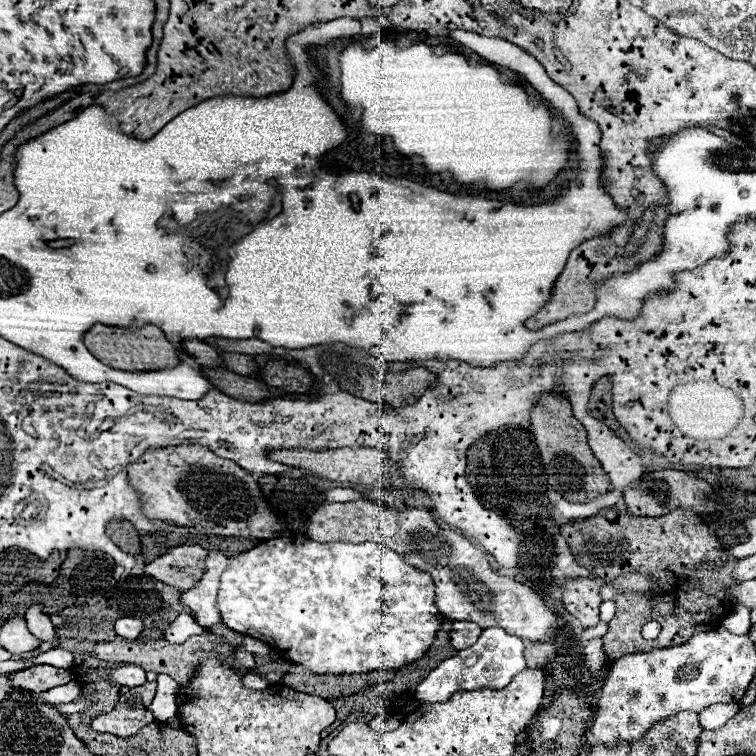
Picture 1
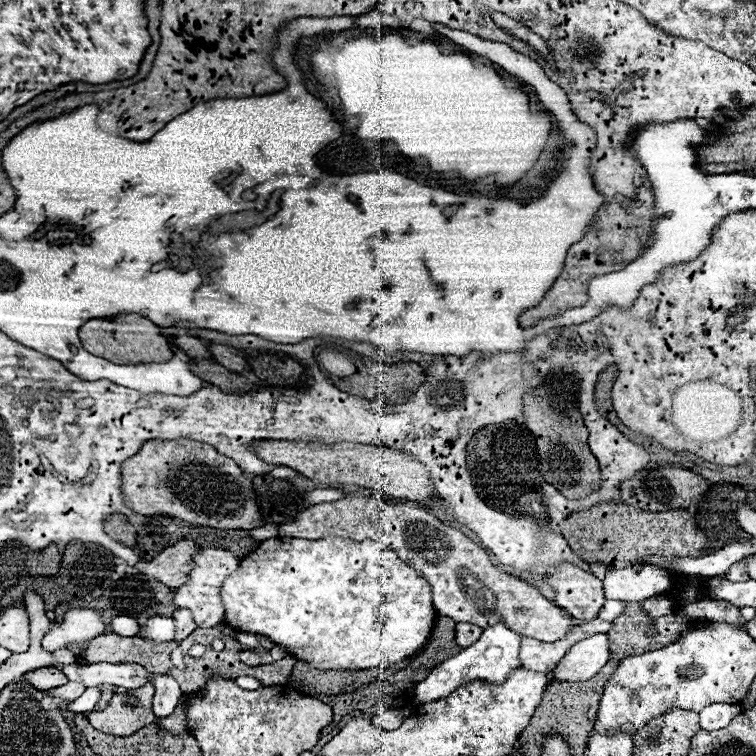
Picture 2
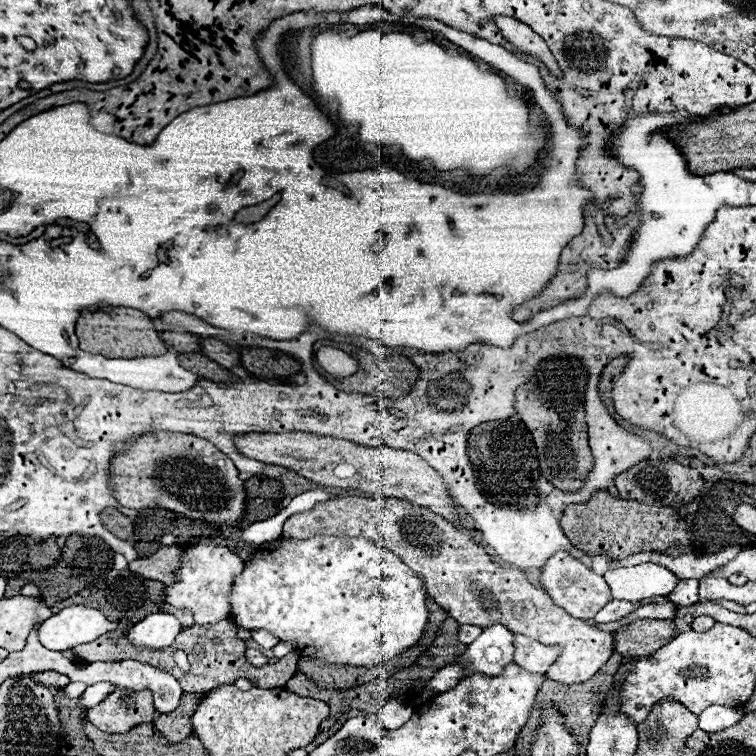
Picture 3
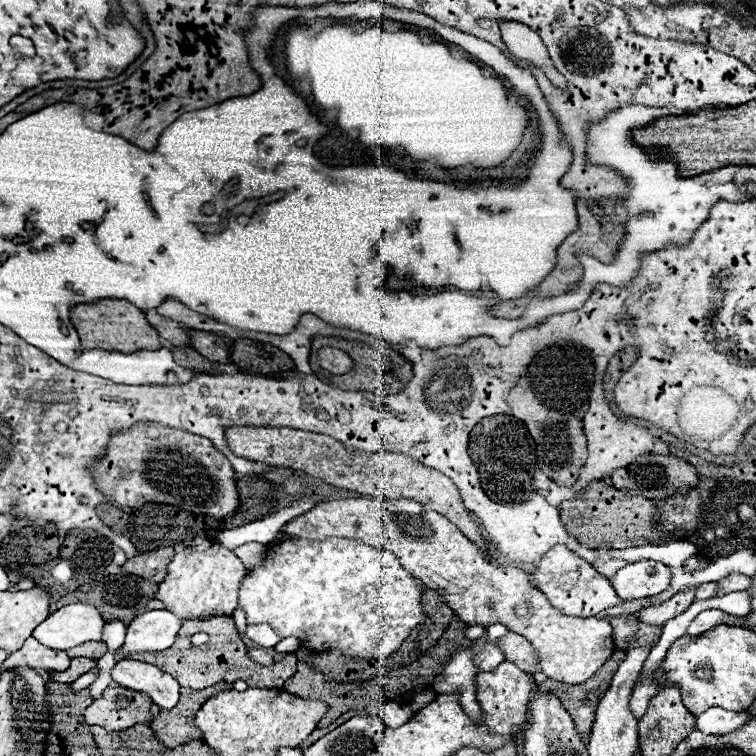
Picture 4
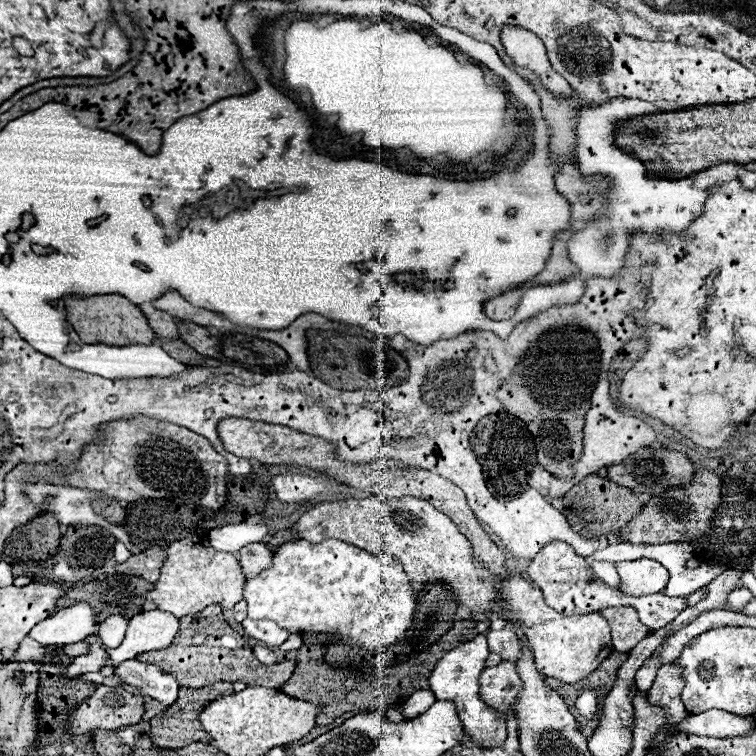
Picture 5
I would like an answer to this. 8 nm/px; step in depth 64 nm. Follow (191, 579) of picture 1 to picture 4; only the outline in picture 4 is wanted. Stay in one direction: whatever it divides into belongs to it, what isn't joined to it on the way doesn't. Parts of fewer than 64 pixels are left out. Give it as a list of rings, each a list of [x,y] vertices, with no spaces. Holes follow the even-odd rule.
[[[172,546],[156,548],[152,552],[144,552],[126,560],[122,570],[130,574],[138,574],[140,578],[150,578],[150,582],[162,582],[168,574],[168,564],[172,556],[174,556]]]

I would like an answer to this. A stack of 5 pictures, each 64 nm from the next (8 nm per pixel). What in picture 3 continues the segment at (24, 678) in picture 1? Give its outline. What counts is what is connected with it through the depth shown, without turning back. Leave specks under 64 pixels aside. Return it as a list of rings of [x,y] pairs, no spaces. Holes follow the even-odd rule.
[[[54,670],[36,672],[36,674],[30,674],[30,676],[32,676],[32,680],[34,680],[34,682],[44,684],[44,686],[48,686],[48,688],[62,688],[62,686],[70,684],[70,678],[66,678],[66,676],[58,678],[58,672],[54,672]]]

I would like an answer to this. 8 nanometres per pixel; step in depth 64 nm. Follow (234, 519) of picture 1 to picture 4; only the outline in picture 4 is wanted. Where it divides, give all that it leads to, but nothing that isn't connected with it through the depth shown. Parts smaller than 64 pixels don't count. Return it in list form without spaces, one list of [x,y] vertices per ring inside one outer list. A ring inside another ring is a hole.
[[[146,422],[130,432],[114,434],[108,442],[106,458],[98,460],[90,470],[100,492],[116,506],[142,508],[146,502],[158,502],[218,520],[232,518],[238,510],[238,486],[232,464],[208,438],[184,430],[168,430]]]

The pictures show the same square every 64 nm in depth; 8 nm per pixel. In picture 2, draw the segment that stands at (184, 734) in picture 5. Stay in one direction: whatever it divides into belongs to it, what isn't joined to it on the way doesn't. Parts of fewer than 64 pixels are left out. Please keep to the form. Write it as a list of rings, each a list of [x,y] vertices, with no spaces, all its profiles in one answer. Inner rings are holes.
[[[186,696],[180,700],[180,704],[178,704],[178,708],[174,710],[172,716],[162,718],[162,720],[158,720],[156,724],[158,724],[160,728],[170,730],[172,734],[186,734],[188,728],[186,728],[186,710],[184,710],[184,708],[186,708]]]

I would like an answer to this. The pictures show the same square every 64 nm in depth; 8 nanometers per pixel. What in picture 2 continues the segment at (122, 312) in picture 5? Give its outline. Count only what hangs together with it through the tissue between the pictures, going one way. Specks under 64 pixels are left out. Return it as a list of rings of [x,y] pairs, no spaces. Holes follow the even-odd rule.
[[[126,314],[118,316],[114,320],[90,320],[80,330],[82,346],[102,356],[114,364],[140,364],[140,362],[168,362],[172,360],[174,352],[170,348],[170,342],[160,334],[158,326],[150,320],[142,320],[138,314]]]

